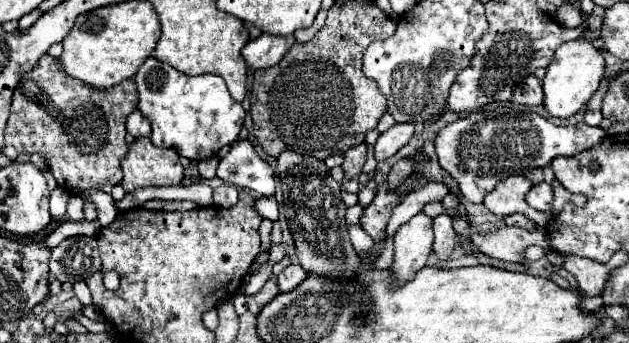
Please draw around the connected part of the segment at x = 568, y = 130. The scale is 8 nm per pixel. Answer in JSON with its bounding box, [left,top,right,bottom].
[436,101,606,205]

